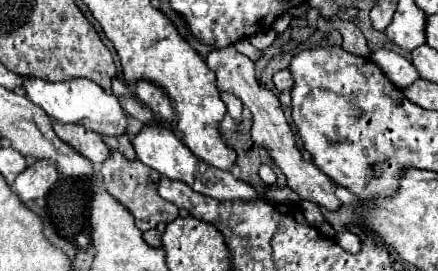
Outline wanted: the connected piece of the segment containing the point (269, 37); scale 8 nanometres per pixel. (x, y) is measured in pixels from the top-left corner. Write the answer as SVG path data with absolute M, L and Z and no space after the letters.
M272 30L272 32L264 32L264 34L258 34L258 36L252 36L252 38L248 38L248 42L250 42L254 48L264 50L264 48L268 48L268 46L274 42L274 38L276 38L276 32Z

